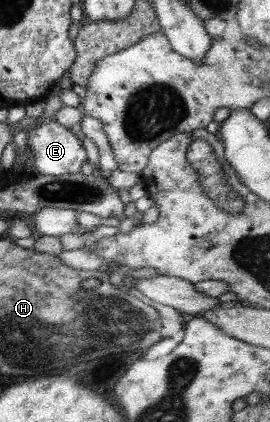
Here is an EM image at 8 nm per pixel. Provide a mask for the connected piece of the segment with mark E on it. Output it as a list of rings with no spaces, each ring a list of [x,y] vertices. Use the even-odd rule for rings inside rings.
[[[55,120],[34,126],[27,137],[34,152],[36,174],[61,176],[77,174],[87,161],[87,153],[77,130],[61,126]]]

